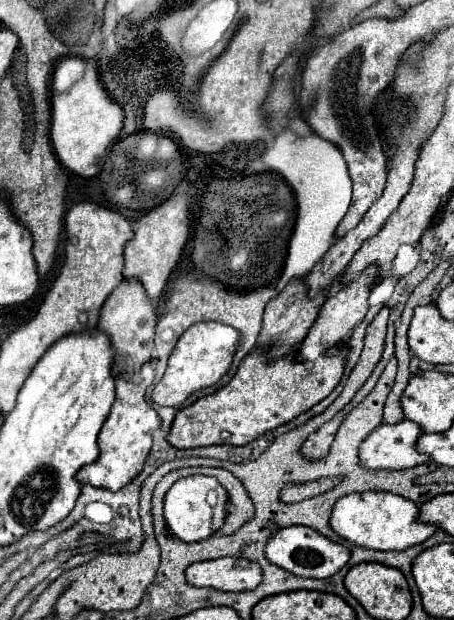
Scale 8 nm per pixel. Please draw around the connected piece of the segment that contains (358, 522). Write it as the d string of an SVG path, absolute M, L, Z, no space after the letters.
M366 491L366 493L350 493L338 499L330 517L330 527L350 545L374 551L402 551L406 547L426 541L436 531L434 525L420 523L416 521L416 517L418 517L418 503L388 491Z

